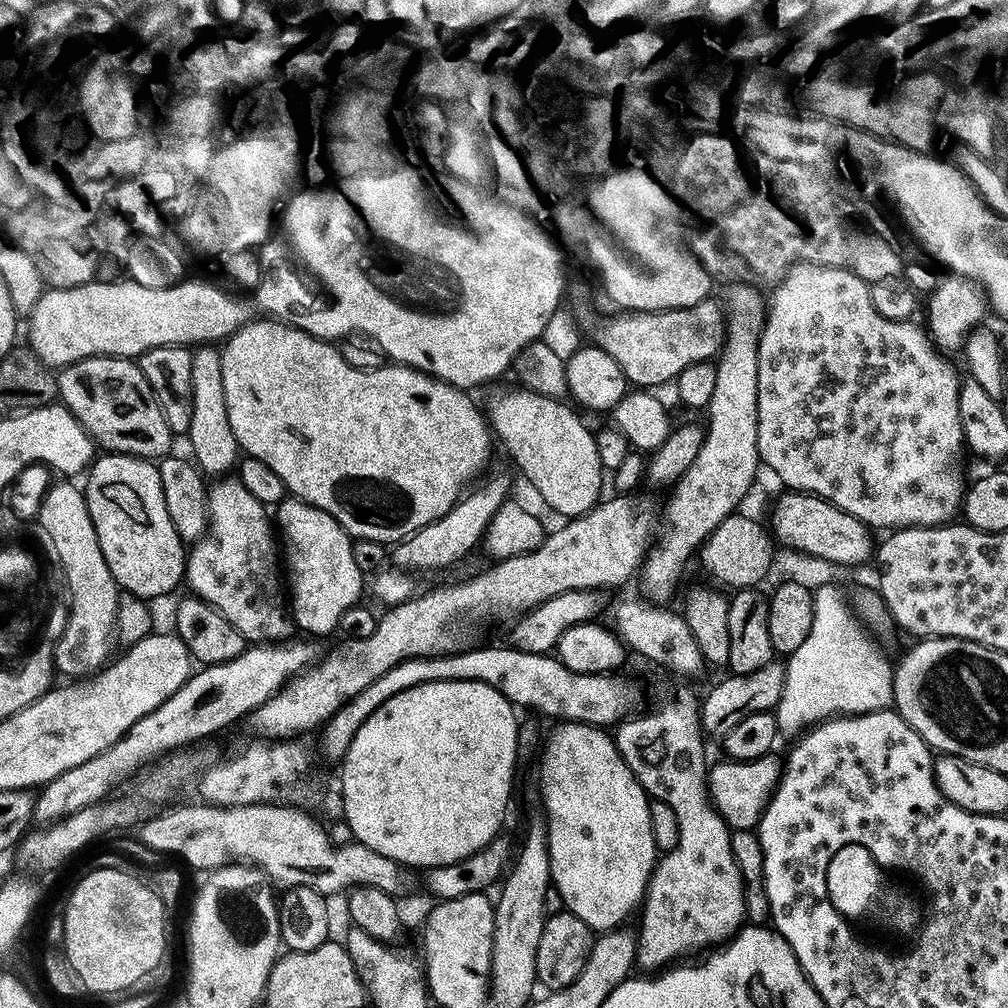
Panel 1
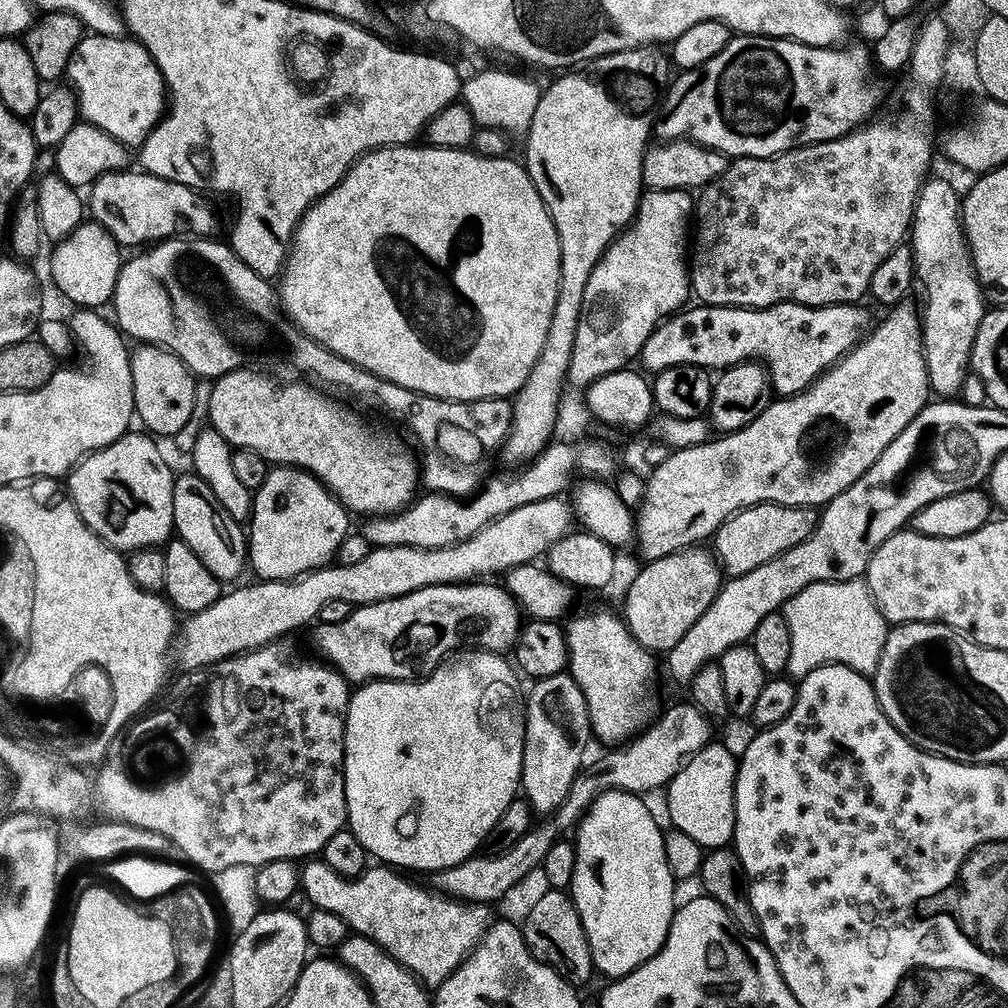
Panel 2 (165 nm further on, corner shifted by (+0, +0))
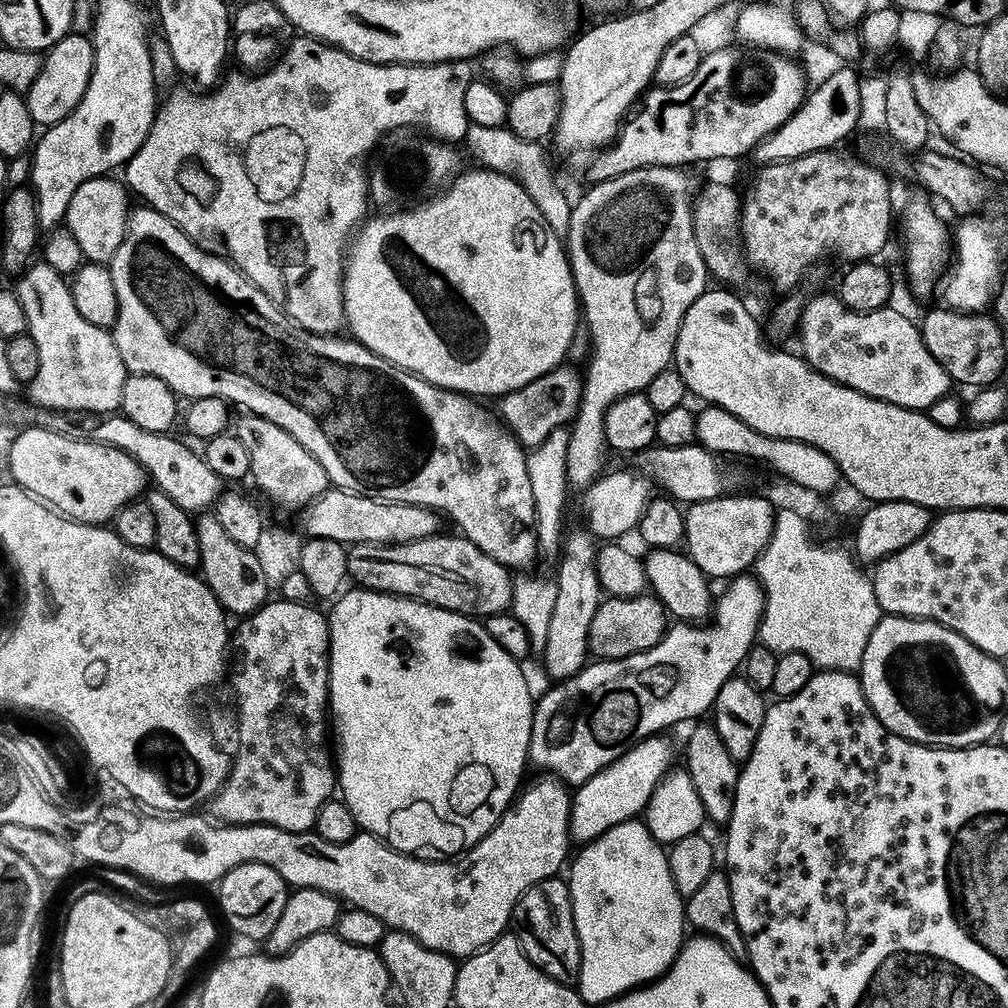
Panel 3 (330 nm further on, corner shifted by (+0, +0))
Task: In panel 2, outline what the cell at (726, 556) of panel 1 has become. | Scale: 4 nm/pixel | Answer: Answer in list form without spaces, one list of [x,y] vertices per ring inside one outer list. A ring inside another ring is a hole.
[[[704,546],[685,548],[683,552],[649,560],[643,566],[628,584],[622,619],[641,646],[653,654],[666,654],[720,593],[722,569],[715,555]]]

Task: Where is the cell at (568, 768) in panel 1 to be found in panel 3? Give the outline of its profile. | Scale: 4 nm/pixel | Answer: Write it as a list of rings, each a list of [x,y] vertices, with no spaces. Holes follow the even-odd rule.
[[[637,818],[622,822],[618,826],[606,830],[606,834],[602,834],[597,840],[591,840],[590,843],[583,845],[577,852],[580,853],[577,854],[576,861],[574,861],[575,856],[571,861],[571,864],[573,863],[572,873],[567,873],[566,879],[568,889],[572,895],[574,926],[578,930],[578,942],[580,943],[580,978],[578,981],[578,991],[585,1005],[592,1006],[592,1004],[596,1004],[596,1006],[603,1006],[607,1000],[614,1000],[626,992],[633,991],[645,984],[651,984],[653,980],[657,980],[659,976],[663,976],[667,972],[668,968],[676,960],[676,955],[680,953],[680,949],[686,939],[686,933],[684,933],[684,928],[686,929],[684,918],[685,901],[672,881],[667,851],[662,847],[660,841],[652,837],[647,823],[643,819]]]

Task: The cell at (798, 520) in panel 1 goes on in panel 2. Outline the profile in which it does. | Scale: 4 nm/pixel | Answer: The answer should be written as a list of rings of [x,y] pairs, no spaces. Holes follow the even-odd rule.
[[[756,504],[732,515],[714,537],[714,555],[729,577],[745,576],[750,570],[778,558],[786,550],[798,546],[816,528],[815,507],[795,508],[785,504]]]

